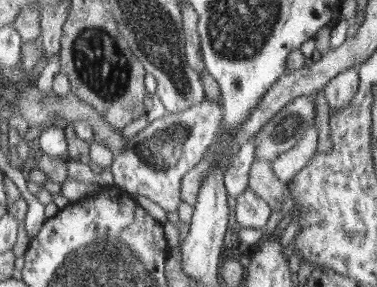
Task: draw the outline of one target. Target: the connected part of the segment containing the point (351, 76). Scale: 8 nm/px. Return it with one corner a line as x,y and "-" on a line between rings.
352,66
335,75
326,85
323,91
330,107
330,115
336,113
336,109
344,109
344,105
350,105
359,86
358,67

